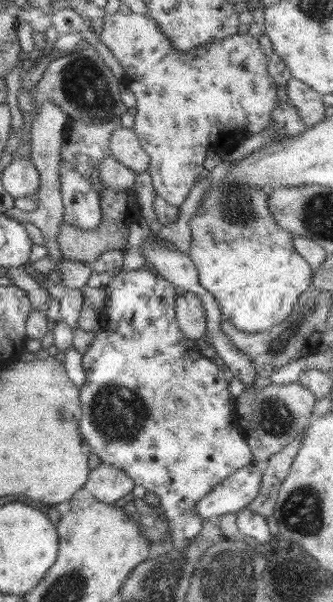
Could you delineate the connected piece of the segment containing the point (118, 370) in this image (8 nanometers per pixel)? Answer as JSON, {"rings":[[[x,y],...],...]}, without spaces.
{"rings":[[[141,267],[136,270],[120,270],[119,273],[112,276],[112,280],[104,287],[107,294],[105,305],[99,309],[100,328],[96,337],[92,339],[92,344],[88,351],[83,355],[83,367],[86,371],[86,383],[80,389],[80,407],[82,419],[80,419],[79,429],[86,442],[92,446],[92,453],[97,453],[102,462],[108,462],[118,468],[122,468],[132,480],[134,485],[142,485],[148,492],[154,492],[160,499],[165,516],[169,521],[172,532],[173,548],[178,551],[186,551],[188,543],[199,535],[202,531],[202,525],[205,522],[202,516],[196,512],[198,501],[204,499],[213,487],[218,485],[222,480],[232,475],[234,471],[248,466],[254,462],[254,457],[250,451],[250,446],[246,443],[245,437],[241,433],[241,420],[236,413],[236,397],[228,389],[229,380],[224,373],[214,364],[212,359],[202,355],[198,348],[196,340],[186,338],[180,330],[176,316],[176,287],[173,283],[166,281],[160,274],[148,267]]]}

